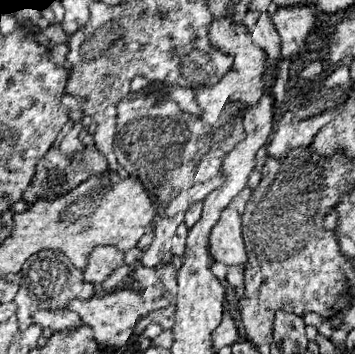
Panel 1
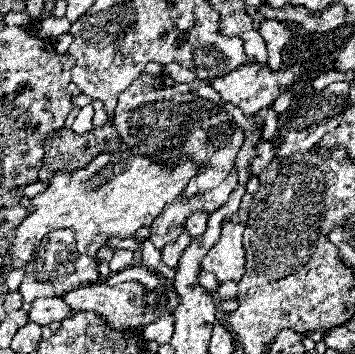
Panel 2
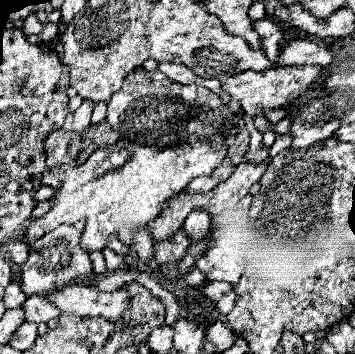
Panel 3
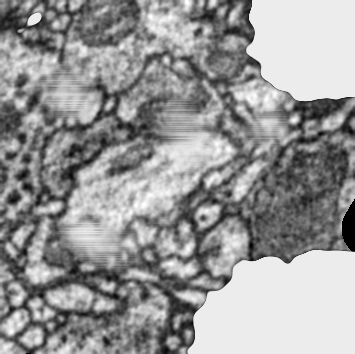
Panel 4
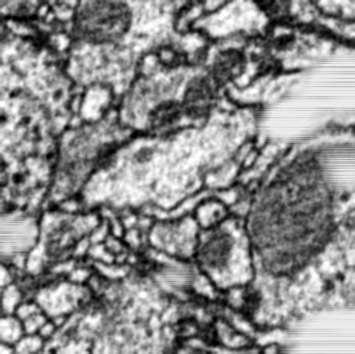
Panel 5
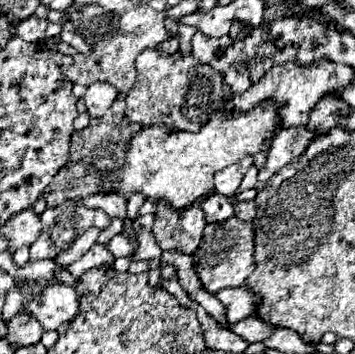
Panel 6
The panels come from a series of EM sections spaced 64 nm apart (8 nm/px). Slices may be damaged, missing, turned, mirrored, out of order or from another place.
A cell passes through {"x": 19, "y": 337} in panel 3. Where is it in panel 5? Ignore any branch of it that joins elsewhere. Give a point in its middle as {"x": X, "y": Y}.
{"x": 27, "y": 346}

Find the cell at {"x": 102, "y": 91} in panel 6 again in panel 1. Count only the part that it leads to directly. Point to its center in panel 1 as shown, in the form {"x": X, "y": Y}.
{"x": 70, "y": 144}

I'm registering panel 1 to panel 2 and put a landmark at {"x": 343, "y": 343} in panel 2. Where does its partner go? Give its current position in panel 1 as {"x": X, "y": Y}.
{"x": 347, "y": 330}

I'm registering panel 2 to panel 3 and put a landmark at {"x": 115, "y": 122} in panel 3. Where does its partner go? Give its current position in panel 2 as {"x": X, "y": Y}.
{"x": 123, "y": 125}

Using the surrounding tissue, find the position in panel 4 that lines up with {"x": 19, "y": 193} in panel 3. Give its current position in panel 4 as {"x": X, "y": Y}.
{"x": 13, "y": 195}

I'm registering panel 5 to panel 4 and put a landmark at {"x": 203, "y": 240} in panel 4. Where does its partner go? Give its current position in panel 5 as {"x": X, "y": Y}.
{"x": 202, "y": 243}

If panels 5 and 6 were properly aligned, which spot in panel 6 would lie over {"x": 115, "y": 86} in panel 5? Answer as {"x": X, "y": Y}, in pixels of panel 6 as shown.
{"x": 114, "y": 85}

